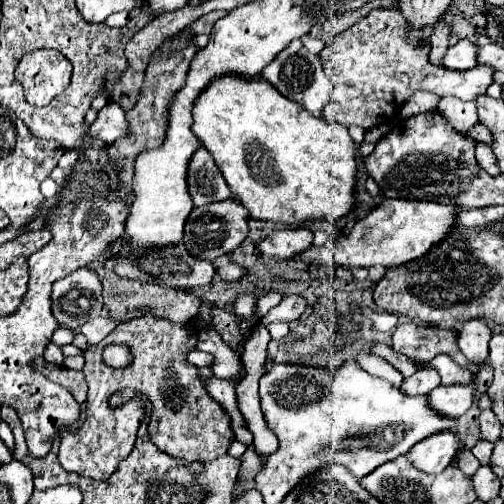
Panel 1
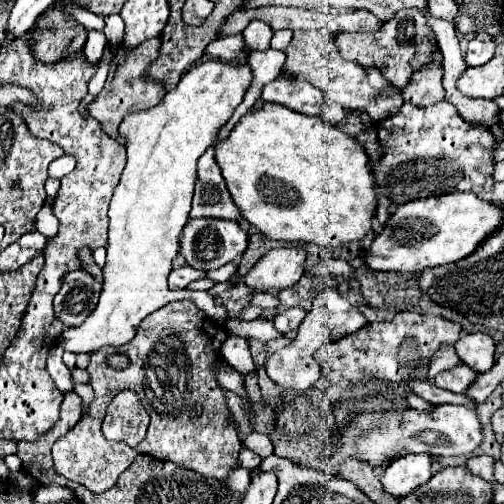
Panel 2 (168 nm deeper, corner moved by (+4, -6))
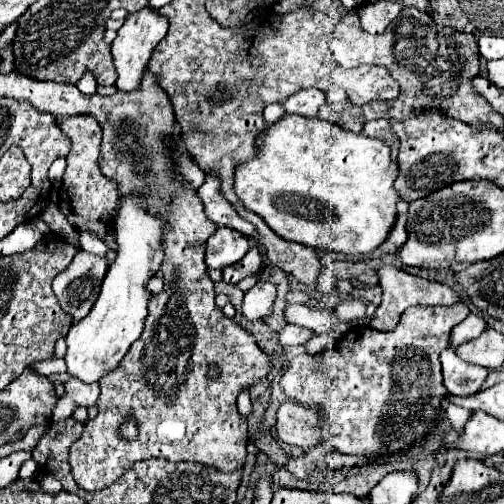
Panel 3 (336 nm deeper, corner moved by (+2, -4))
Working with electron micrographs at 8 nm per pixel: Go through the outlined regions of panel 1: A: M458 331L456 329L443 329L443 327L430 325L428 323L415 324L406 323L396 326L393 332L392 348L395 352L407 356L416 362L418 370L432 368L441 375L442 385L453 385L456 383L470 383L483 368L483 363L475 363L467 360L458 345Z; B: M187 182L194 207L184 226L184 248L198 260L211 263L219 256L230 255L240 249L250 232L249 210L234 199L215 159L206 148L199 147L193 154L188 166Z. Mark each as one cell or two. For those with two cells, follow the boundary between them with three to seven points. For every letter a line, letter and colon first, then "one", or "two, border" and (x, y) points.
A: two, border (416, 363), (428, 362), (437, 354), (444, 353), (465, 367), (473, 375)
B: two, border (233, 199), (213, 201), (194, 207)

